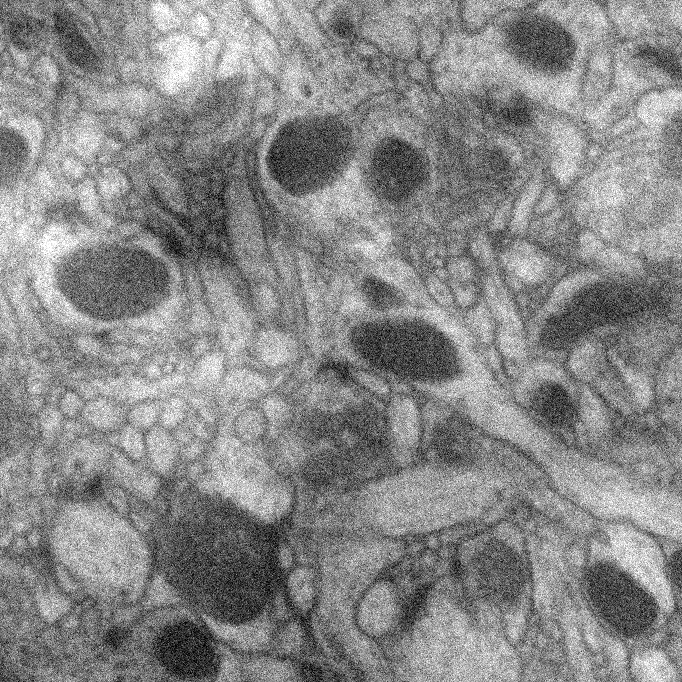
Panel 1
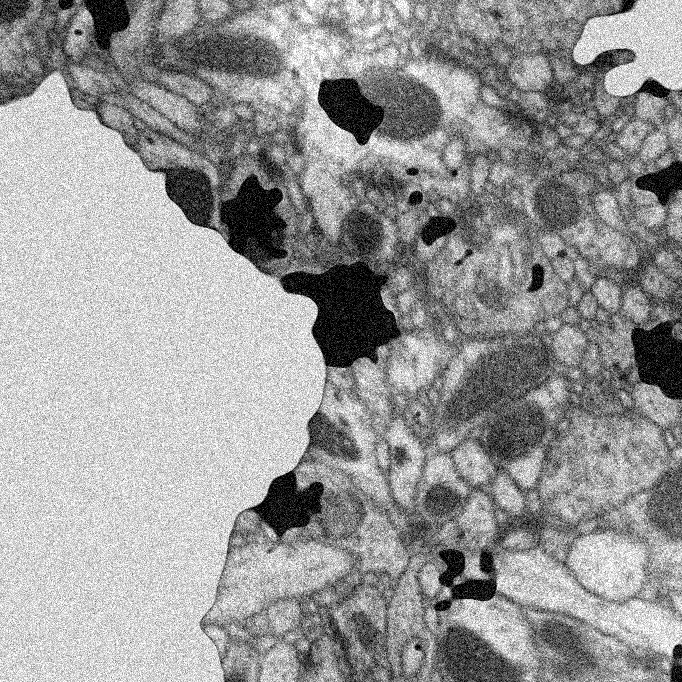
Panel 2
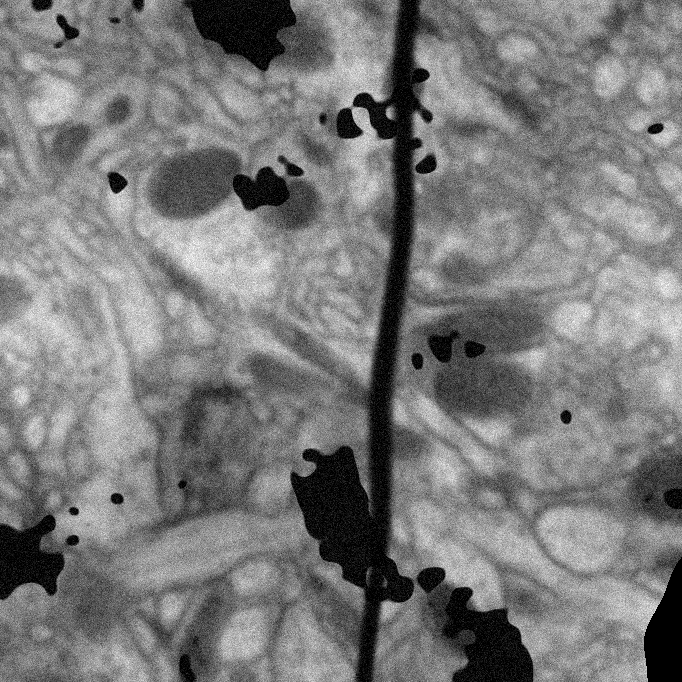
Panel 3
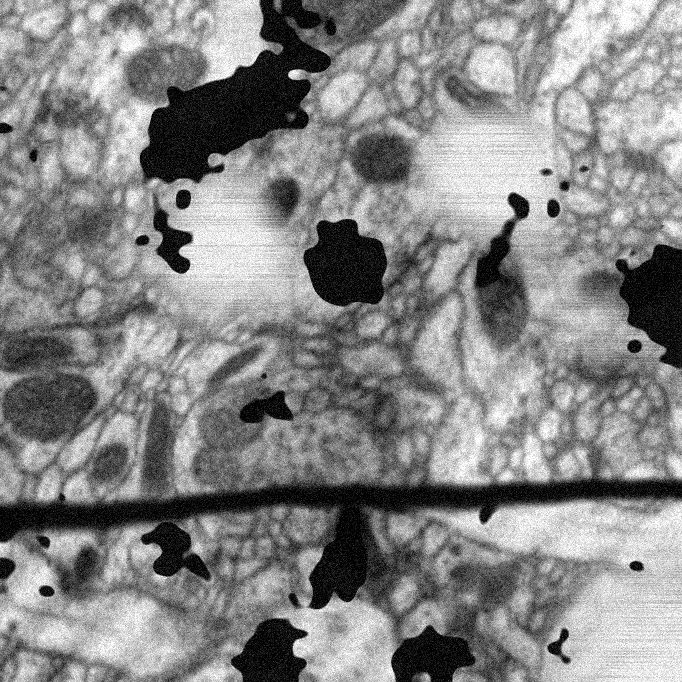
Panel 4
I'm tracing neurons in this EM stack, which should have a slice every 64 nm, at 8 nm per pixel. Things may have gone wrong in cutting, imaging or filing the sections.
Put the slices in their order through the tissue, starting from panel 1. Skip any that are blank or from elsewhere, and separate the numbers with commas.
1, 2, 3, 4

